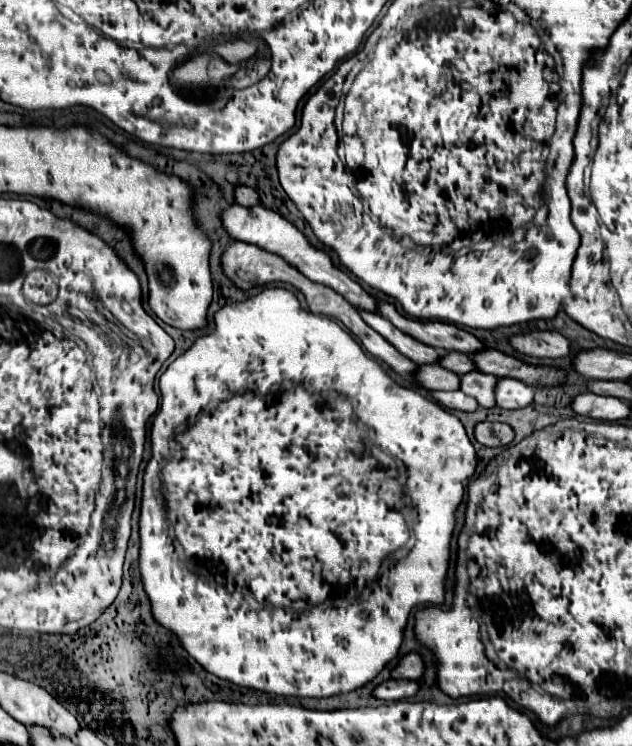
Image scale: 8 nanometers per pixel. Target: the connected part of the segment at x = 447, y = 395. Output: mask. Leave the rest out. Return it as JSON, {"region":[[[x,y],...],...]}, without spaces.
{"region":[[[433,391],[433,399],[449,409],[459,409],[459,411],[475,411],[479,405],[475,399],[465,395],[463,391]]]}

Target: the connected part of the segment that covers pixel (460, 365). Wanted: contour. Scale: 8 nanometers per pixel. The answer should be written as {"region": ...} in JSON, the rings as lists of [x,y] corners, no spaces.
{"region":[[[447,351],[447,353],[443,353],[437,363],[439,363],[441,367],[445,367],[445,369],[457,373],[457,375],[465,375],[467,371],[473,371],[473,369],[475,369],[475,365],[471,363],[469,355],[459,353],[459,351]]]}

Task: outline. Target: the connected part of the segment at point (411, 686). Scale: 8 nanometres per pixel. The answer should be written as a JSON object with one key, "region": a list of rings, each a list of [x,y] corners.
{"region":[[[389,679],[379,683],[373,689],[373,697],[381,701],[401,701],[407,697],[413,697],[419,689],[417,681],[405,681],[405,679]]]}

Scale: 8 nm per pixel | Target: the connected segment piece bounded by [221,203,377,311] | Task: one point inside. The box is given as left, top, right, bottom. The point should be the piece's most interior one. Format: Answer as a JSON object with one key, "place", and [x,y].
{"place":[260,226]}

